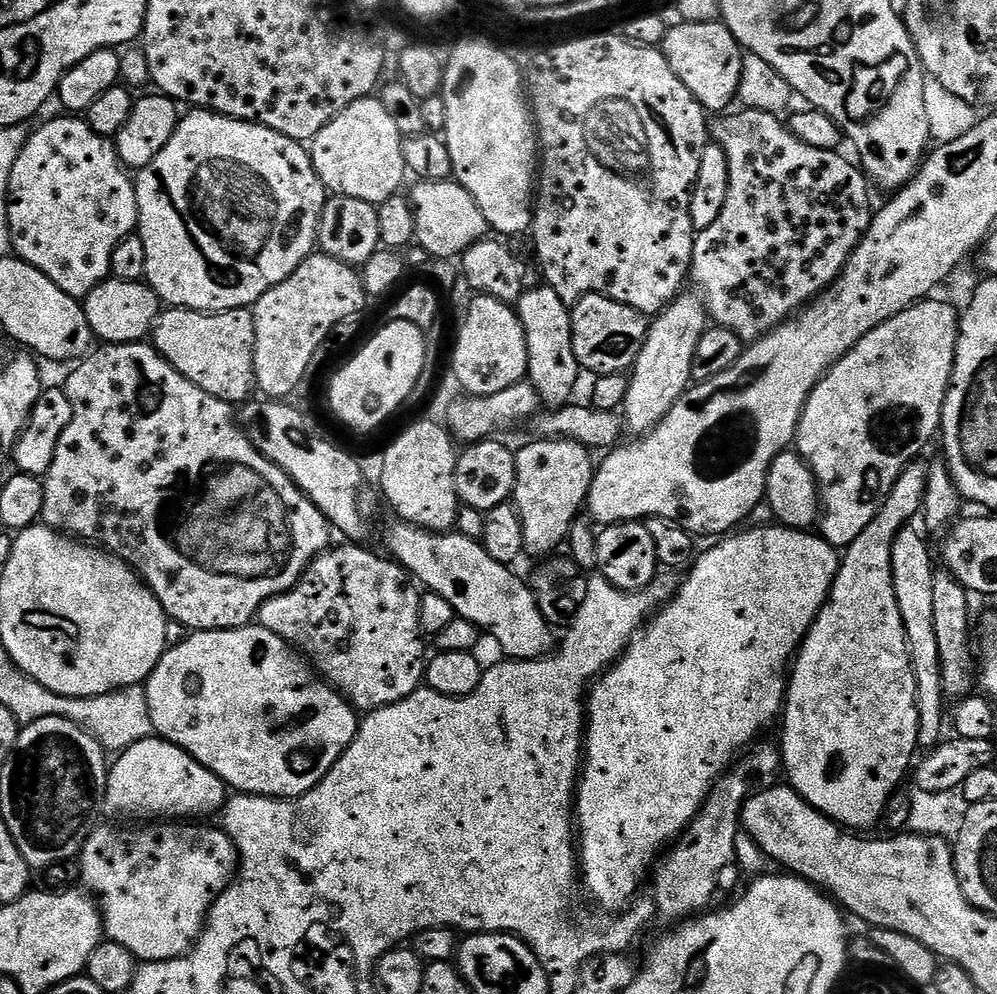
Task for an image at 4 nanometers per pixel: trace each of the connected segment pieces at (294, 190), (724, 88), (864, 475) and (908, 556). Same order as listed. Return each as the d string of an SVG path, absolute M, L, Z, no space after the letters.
M192 110L189 111L189 113L189 116L186 117L185 120L183 117L183 119L177 123L170 142L166 142L166 146L162 146L158 158L154 158L154 162L150 162L144 168L139 169L134 176L136 205L138 206L138 234L142 238L142 246L146 246L146 270L144 271L144 280L149 288L156 291L156 295L160 297L165 305L174 308L188 308L191 312L229 312L235 308L248 308L249 306L255 305L256 300L262 298L262 294L266 294L274 286L278 286L286 278L290 278L290 274L294 274L294 270L298 270L300 263L308 256L313 255L320 235L320 215L324 209L326 189L324 183L318 178L318 174L314 170L309 149L305 147L301 141L286 138L282 134L270 130L265 124L251 124L248 120L235 120L229 116L217 116L215 112L209 112L207 110Z
M673 23L664 39L662 51L670 62L670 70L678 74L682 86L686 86L690 94L694 94L696 101L704 107L705 113L720 114L733 107L732 100L734 104L738 97L738 86L742 82L745 53L724 23Z
M925 298L870 330L870 334L859 340L808 395L800 425L796 428L794 448L816 475L822 501L822 519L818 528L824 541L833 548L847 549L854 538L870 526L894 482L898 482L905 468L919 457L916 455L932 439L937 439L944 413L946 370L956 361L959 337L958 312Z
M915 527L903 528L894 538L892 547L892 585L894 598L898 598L898 614L902 614L902 626L908 639L908 653L912 659L912 669L916 679L916 705L918 706L919 747L931 750L941 743L944 732L944 687L942 686L942 662L938 654L938 634L934 634L934 574L937 569L932 565L932 552L928 544L915 532Z

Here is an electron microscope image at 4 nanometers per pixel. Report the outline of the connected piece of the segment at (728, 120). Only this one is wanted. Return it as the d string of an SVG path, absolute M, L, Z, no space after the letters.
M751 110L739 111L721 115L713 119L710 124L711 139L718 146L722 146L722 150L726 150L726 163L730 166L730 190L726 193L726 206L722 206L722 214L718 214L718 219L710 226L706 226L706 230L695 233L692 241L690 280L691 283L696 283L695 291L703 299L709 321L717 328L730 330L740 340L751 342L762 339L768 332L773 332L779 324L797 315L801 309L811 304L820 293L827 292L829 286L840 277L840 271L844 269L846 262L868 233L868 227L872 224L874 207L872 208L872 196L868 193L869 177L865 176L853 161L852 165L846 157L839 156L841 154L839 151L818 150L814 146L806 146L806 142L799 140L785 121L784 124L780 121L783 119L779 115Z

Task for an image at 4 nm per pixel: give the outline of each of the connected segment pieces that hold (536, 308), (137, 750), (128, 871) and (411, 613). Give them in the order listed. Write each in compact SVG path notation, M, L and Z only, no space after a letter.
M547 286L540 288L529 287L518 301L520 321L524 323L526 334L526 346L528 347L528 374L527 383L531 384L537 397L544 398L548 392L548 380L576 380L582 376L580 364L574 358L574 346L572 345L572 313L569 305L562 302L558 294Z
M151 736L125 748L113 761L108 773L103 815L112 822L144 822L146 818L198 820L200 816L221 811L227 800L227 784L209 768L168 740Z
M160 822L155 825L157 828L144 828L148 826L108 826L112 828L104 828L104 826L100 826L95 832L88 835L88 841L84 843L84 848L80 851L78 857L80 880L85 884L83 887L93 897L98 898L103 935L109 940L118 942L118 946L126 946L126 950L130 950L130 954L134 954L137 961L153 964L154 962L176 960L180 956L188 955L204 932L204 925L208 922L208 912L212 909L212 903L227 890L228 885L233 883L234 877L237 875L236 847L233 846L232 839L224 833L223 827L199 828L198 825L200 824L196 822Z
M364 546L344 547L348 548L333 547L321 552L290 591L269 598L260 608L258 624L303 653L311 667L353 708L367 714L414 694L425 679L426 640L420 630L421 593L416 592L417 585L408 573L391 559L375 556Z

